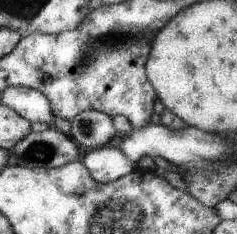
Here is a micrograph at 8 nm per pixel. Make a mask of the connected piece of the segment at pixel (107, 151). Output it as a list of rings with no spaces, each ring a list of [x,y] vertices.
[[[112,146],[84,150],[80,158],[92,173],[93,180],[100,183],[120,179],[123,175],[138,168],[137,163],[125,156],[121,149]]]

